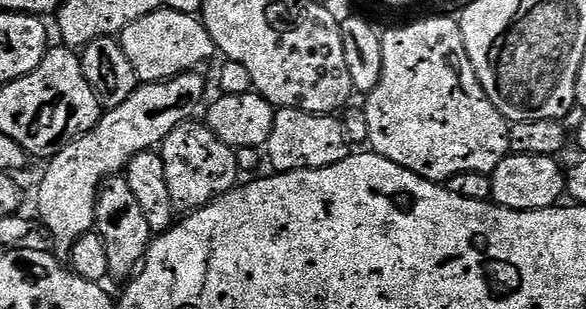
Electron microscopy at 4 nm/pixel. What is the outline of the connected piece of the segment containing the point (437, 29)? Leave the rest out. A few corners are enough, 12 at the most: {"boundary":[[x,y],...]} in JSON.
{"boundary":[[456,17],[381,35],[372,153],[492,175],[510,123]]}

